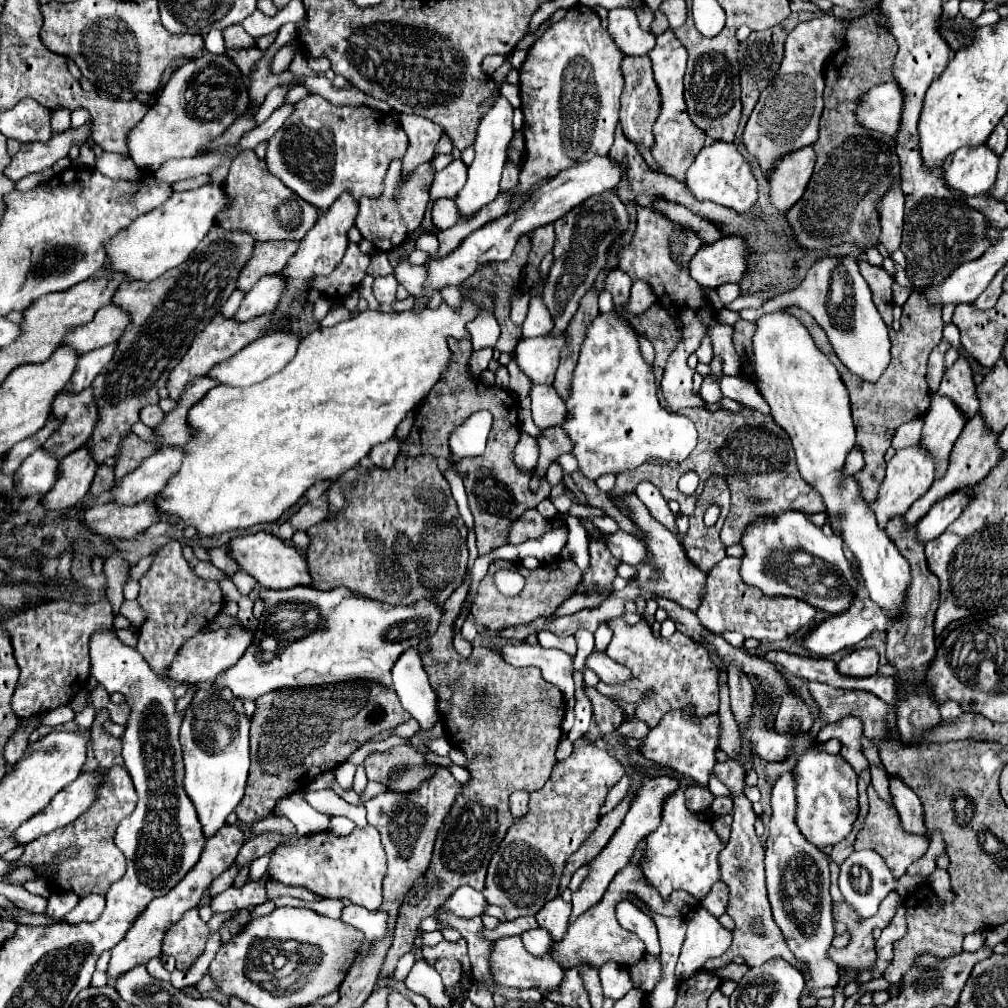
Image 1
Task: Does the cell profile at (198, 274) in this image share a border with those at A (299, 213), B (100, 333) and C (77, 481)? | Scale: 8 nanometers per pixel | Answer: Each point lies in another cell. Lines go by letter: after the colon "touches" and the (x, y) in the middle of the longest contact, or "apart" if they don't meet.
A: touches (236, 230)
B: touches (128, 321)
C: touches (91, 456)

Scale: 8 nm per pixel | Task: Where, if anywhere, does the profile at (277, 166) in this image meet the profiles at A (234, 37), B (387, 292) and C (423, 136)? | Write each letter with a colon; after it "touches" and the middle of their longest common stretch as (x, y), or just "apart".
A: apart
B: apart
C: touches (406, 136)

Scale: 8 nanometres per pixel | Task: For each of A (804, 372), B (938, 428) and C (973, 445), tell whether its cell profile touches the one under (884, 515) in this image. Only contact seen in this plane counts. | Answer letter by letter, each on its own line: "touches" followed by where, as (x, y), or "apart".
A: touches (874, 517)
B: touches (930, 458)
C: touches (920, 497)

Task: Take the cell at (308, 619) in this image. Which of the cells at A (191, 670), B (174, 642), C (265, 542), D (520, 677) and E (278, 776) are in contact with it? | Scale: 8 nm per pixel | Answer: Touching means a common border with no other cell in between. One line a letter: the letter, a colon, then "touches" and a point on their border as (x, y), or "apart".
A: touches (238, 659)
B: apart
C: touches (285, 588)
D: touches (436, 629)
E: touches (324, 684)

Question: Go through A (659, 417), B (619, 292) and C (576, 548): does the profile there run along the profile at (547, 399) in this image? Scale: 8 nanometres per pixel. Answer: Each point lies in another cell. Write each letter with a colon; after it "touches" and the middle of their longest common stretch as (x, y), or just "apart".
A: touches (564, 413)
B: apart
C: apart

